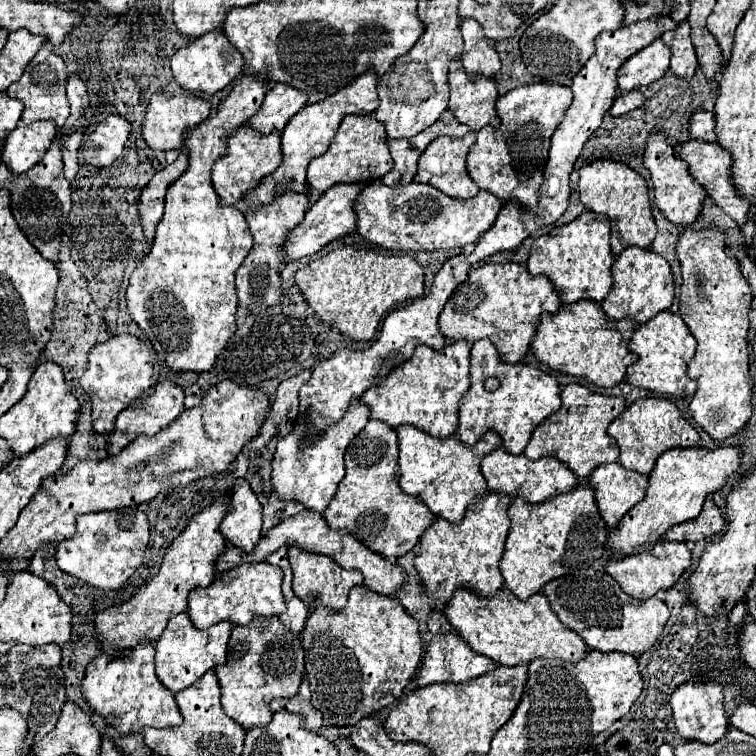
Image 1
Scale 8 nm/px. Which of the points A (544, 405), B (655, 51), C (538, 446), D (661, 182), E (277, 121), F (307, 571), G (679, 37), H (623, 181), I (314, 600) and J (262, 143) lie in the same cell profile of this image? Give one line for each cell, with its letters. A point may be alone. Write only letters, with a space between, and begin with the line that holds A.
A
B
C
D
E
F I
G
H
J

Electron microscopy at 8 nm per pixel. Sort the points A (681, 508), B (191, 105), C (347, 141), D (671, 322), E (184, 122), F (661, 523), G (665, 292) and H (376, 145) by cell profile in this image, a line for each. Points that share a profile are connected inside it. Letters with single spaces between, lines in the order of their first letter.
A F
B E
C H
D
G

